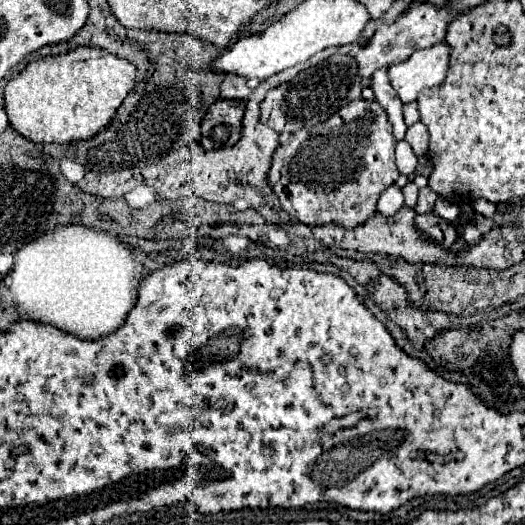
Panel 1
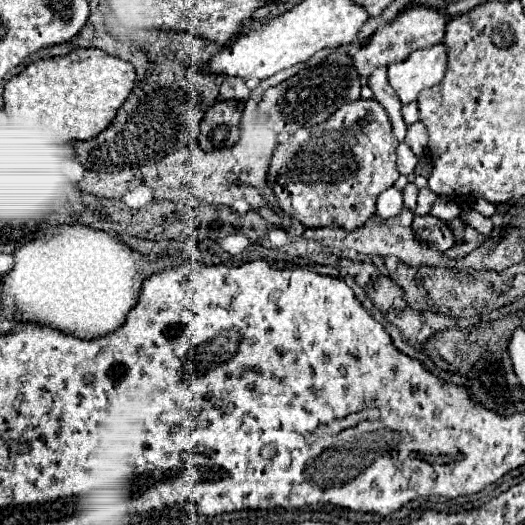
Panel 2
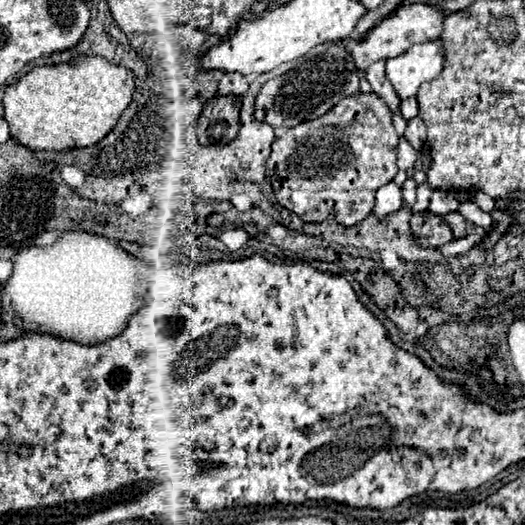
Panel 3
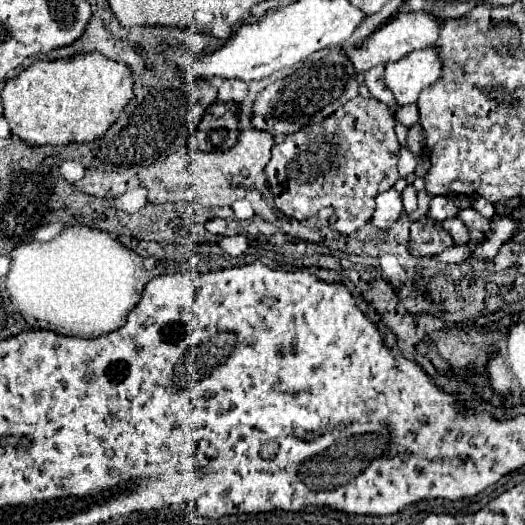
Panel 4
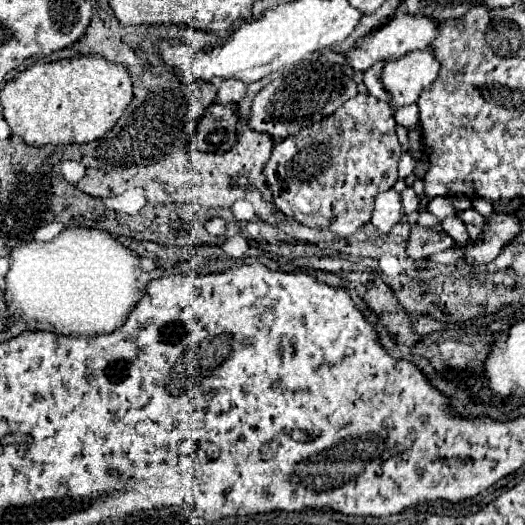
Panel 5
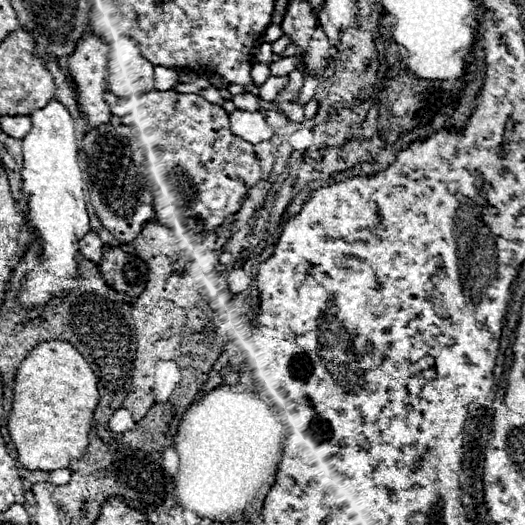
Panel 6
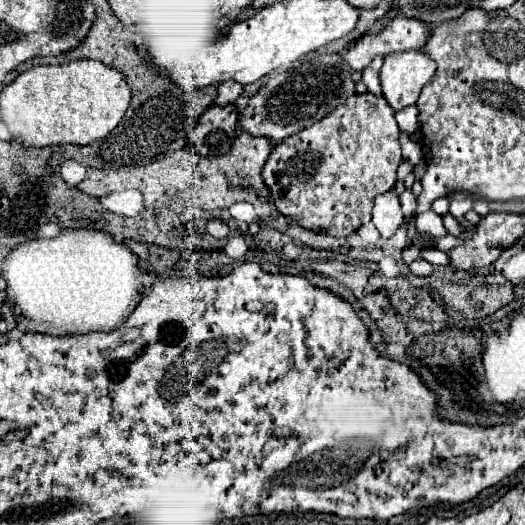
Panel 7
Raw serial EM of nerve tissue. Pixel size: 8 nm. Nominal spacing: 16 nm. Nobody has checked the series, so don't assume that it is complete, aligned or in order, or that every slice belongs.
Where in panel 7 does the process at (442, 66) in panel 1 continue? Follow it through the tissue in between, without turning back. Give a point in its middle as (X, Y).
(403, 75)

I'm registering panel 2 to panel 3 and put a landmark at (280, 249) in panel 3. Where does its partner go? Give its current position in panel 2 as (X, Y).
(280, 255)

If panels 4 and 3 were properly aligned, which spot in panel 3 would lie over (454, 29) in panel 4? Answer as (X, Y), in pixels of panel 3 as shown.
(454, 23)

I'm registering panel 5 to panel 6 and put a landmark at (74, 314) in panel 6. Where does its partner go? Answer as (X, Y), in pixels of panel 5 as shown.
(160, 95)

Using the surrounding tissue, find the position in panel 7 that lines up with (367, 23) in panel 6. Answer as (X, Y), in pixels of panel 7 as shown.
(519, 294)

